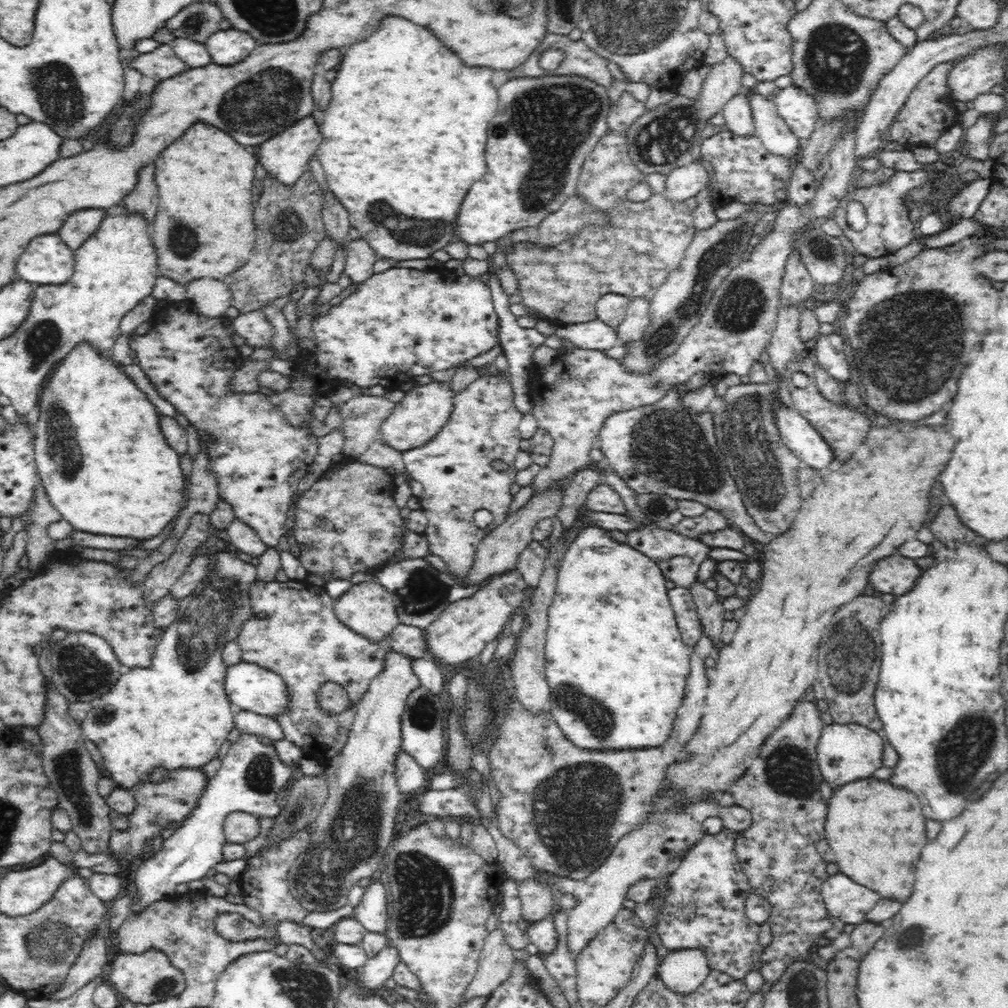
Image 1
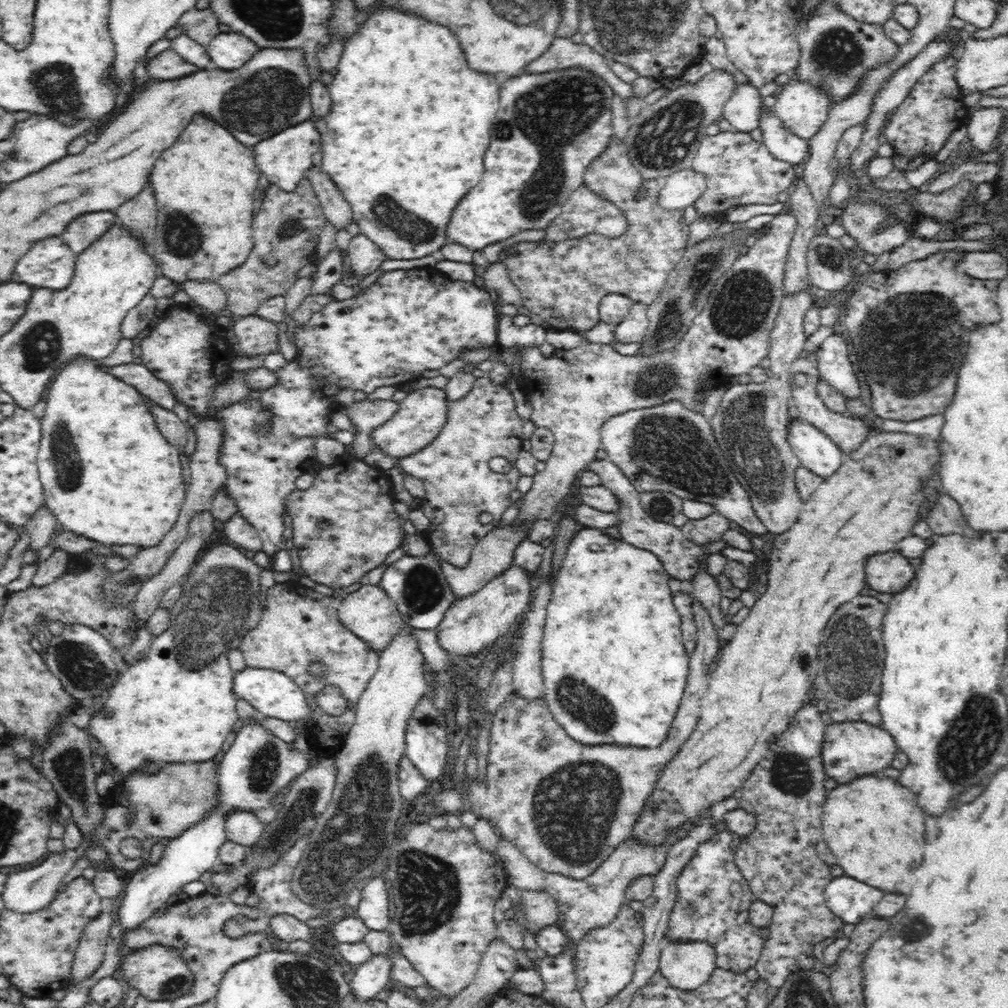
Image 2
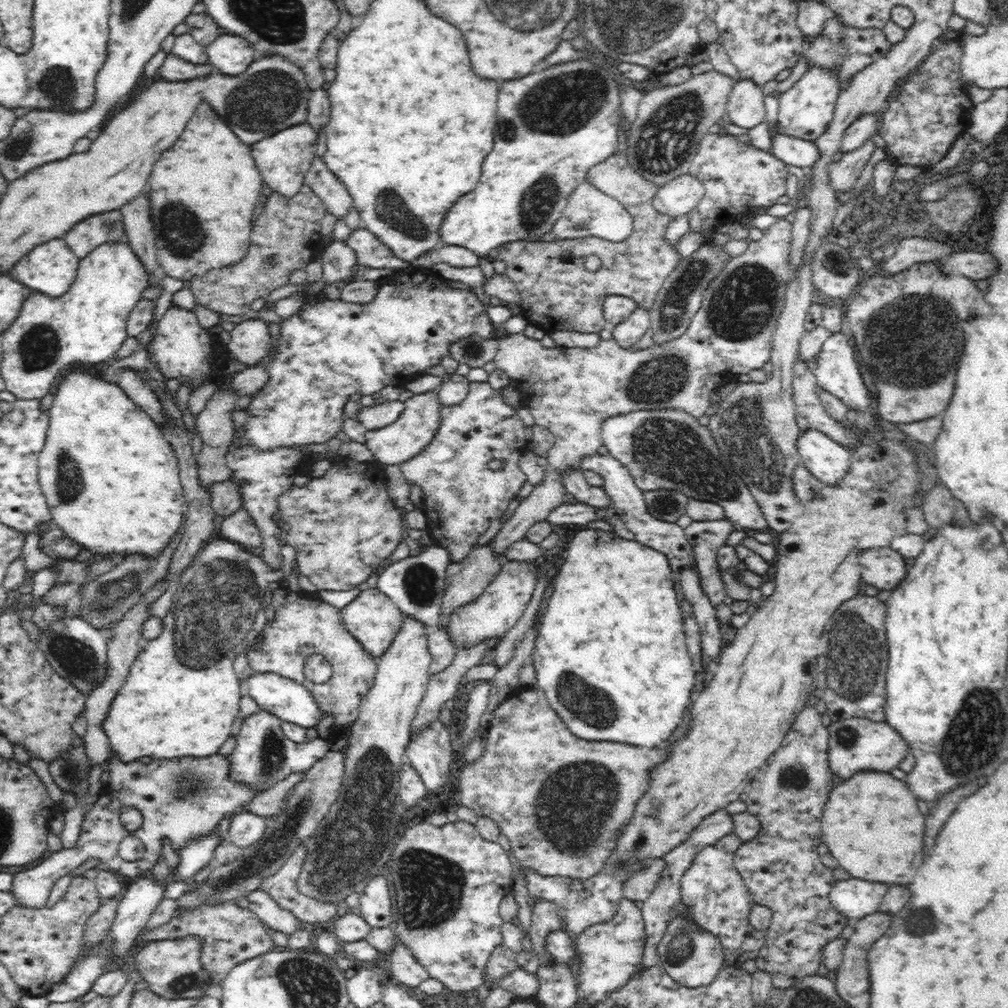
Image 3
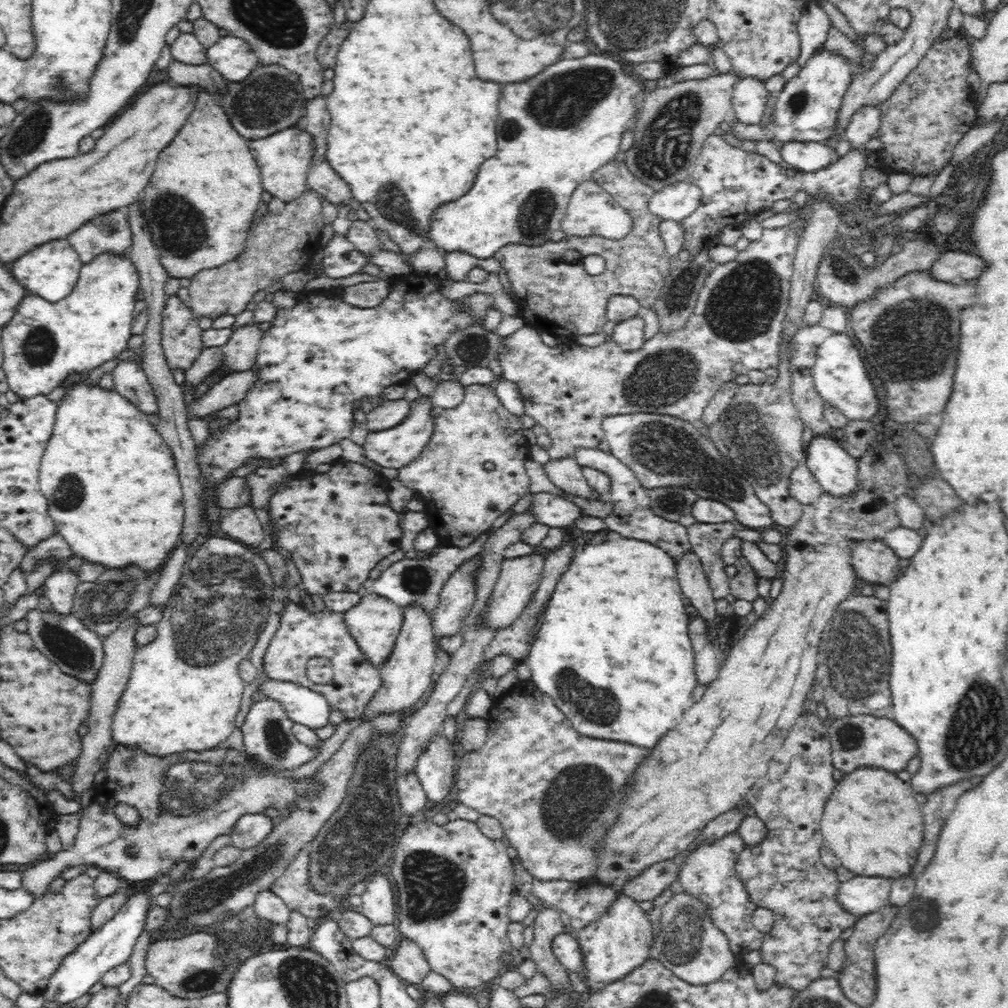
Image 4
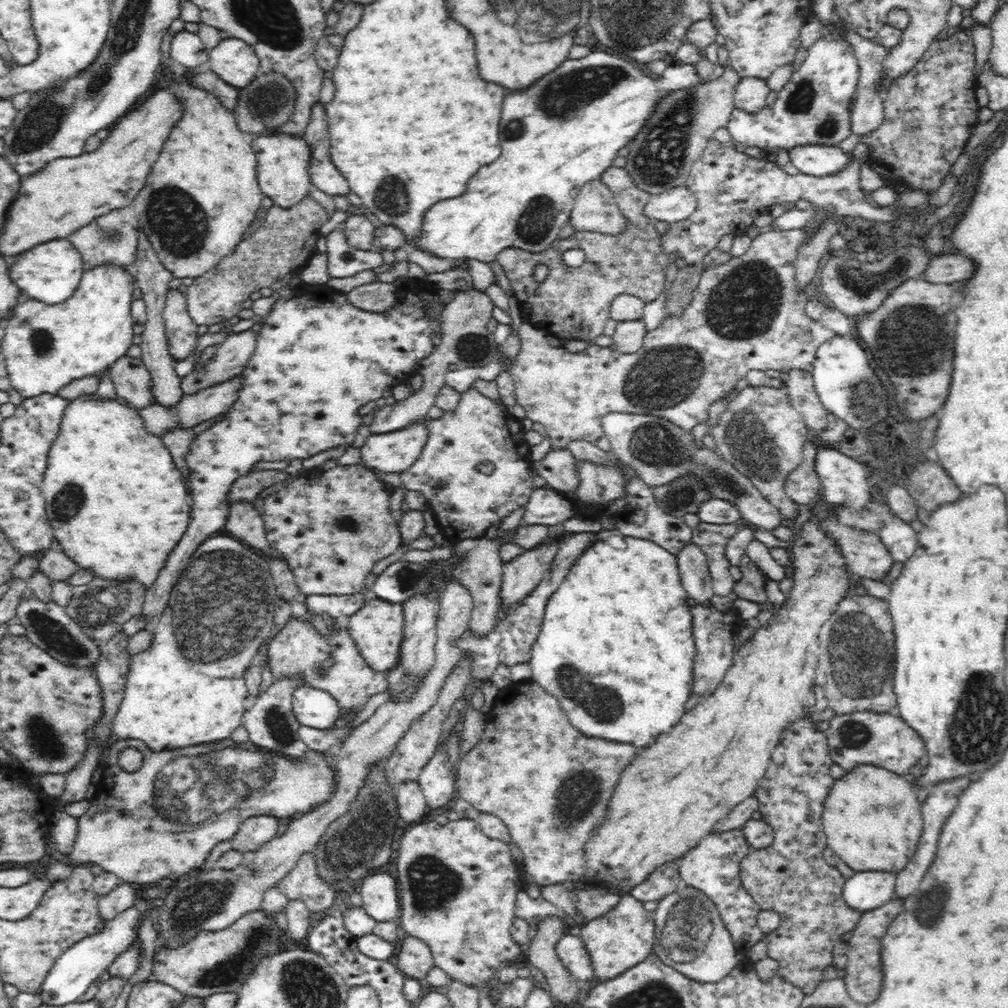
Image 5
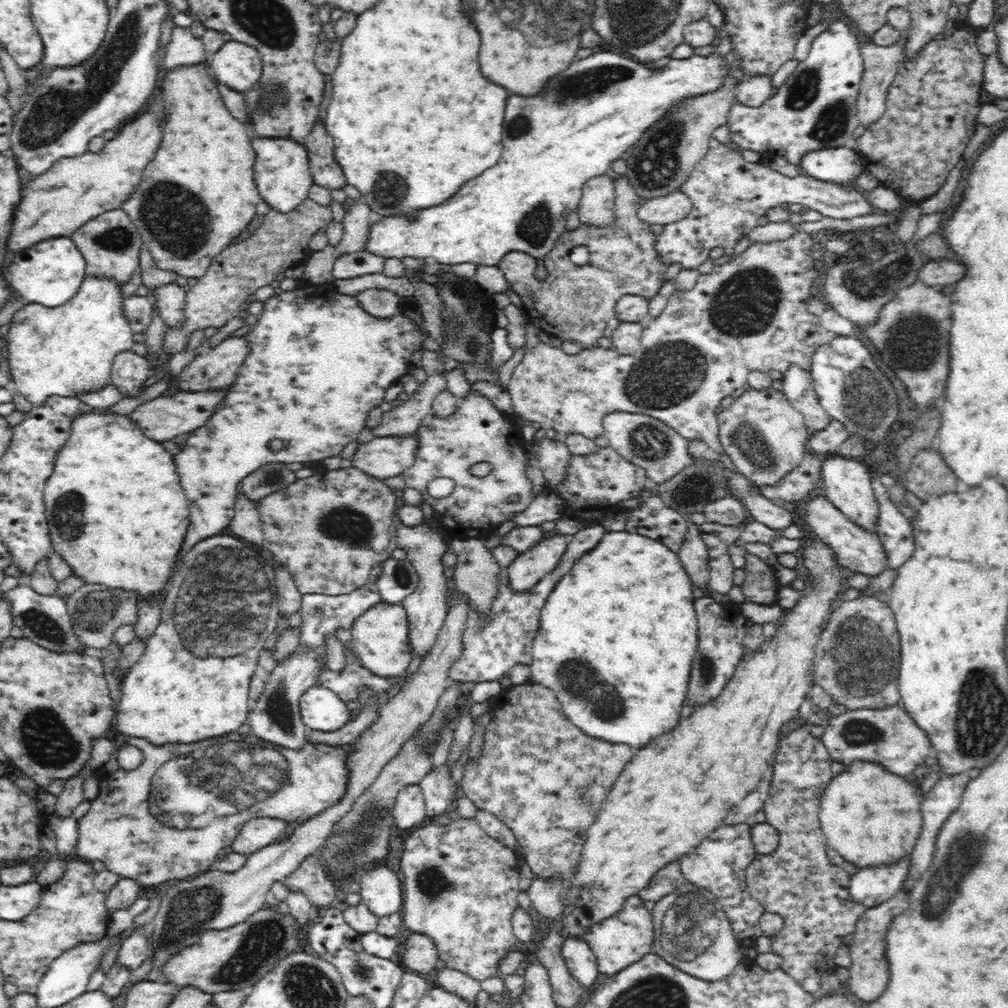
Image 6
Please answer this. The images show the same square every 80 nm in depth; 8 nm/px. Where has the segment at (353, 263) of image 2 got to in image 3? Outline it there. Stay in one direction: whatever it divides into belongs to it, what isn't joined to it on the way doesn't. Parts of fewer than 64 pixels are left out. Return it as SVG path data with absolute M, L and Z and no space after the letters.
M360 226L352 230L347 245L356 253L357 264L366 268L392 268L394 272L411 270L411 263L400 260L374 234Z

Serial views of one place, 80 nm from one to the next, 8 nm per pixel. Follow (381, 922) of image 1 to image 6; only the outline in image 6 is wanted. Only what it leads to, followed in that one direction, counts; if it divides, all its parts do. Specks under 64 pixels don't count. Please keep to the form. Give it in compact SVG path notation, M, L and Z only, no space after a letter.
M378 865L360 873L354 883L363 903L379 919L394 912L401 912L402 884L396 873L386 865Z

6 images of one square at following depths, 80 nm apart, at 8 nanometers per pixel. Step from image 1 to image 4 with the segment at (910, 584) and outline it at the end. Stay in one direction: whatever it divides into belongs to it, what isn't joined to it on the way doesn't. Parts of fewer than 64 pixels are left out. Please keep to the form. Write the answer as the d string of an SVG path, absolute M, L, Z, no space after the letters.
M886 543L854 544L852 566L869 584L889 586L899 578L899 557Z

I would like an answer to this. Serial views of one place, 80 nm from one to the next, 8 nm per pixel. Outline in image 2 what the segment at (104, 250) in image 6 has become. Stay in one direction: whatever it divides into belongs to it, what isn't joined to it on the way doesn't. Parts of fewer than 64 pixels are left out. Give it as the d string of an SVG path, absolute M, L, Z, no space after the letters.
M111 211L86 214L70 221L61 237L79 255L116 223L117 214L112 214Z

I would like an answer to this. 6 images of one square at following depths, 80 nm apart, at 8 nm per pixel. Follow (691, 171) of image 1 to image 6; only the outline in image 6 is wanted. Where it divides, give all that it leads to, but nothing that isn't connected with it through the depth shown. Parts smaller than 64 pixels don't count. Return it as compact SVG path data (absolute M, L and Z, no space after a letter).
M678 189L664 196L649 198L638 210L638 217L648 225L663 224L664 226L683 220L691 214L692 208L690 197Z

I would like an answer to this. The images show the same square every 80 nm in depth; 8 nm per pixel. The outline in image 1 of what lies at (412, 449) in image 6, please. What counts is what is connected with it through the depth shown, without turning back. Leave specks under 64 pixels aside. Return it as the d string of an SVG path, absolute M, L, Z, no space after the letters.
M432 380L405 393L400 402L395 403L392 414L381 424L378 440L400 452L418 448L430 442L448 422L454 408L454 391L447 383Z

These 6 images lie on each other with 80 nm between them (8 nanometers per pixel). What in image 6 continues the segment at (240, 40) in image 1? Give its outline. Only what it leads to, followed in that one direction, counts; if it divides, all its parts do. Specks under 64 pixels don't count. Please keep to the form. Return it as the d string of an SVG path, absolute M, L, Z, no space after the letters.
M227 41L216 52L208 55L215 81L241 93L248 92L258 86L263 72L263 62L255 48L238 41Z

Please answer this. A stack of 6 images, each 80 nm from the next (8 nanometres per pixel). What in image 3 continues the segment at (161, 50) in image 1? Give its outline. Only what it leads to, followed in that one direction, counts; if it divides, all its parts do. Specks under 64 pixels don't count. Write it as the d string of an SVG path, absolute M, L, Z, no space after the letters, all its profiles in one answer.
M170 52L167 53L162 66L158 68L157 74L160 74L163 81L174 83L210 76L210 73L216 72L217 69L210 63L192 64Z

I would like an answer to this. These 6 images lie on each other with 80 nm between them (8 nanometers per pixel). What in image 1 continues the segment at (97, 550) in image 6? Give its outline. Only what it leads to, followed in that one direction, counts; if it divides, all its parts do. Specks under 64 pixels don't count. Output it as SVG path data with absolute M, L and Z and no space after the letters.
M79 342L76 348L70 350L56 366L39 394L40 415L35 424L34 450L37 473L41 480L50 504L62 513L62 519L67 520L76 531L92 533L95 535L110 535L118 537L132 537L134 539L148 540L162 532L168 523L177 516L184 502L184 478L180 469L180 455L166 444L166 437L160 432L160 416L156 406L148 396L124 374L123 365L113 361L110 356L102 355L88 343Z

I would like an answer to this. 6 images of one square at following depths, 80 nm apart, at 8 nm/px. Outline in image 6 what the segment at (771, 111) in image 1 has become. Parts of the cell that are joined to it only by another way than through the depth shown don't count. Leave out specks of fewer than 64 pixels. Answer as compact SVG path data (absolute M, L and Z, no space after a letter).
M852 145L828 150L818 150L816 152L806 152L801 158L801 164L798 166L800 172L824 181L832 183L846 184L852 181L856 184L856 179L865 171L861 155Z

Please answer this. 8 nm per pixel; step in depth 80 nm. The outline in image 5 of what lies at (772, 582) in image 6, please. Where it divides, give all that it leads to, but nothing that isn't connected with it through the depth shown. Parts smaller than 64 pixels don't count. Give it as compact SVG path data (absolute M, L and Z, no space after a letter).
M745 555L742 556L738 567L742 572L742 579L735 582L733 592L740 599L758 604L765 603L767 601L766 582L768 582L768 578L764 572L760 571L754 562Z

